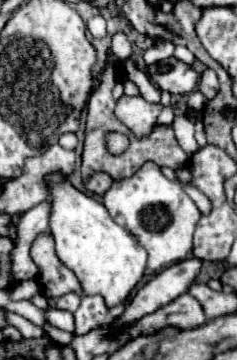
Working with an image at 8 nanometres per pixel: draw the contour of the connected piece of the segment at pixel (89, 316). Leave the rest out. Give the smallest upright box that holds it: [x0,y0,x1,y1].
[74,296,108,334]

